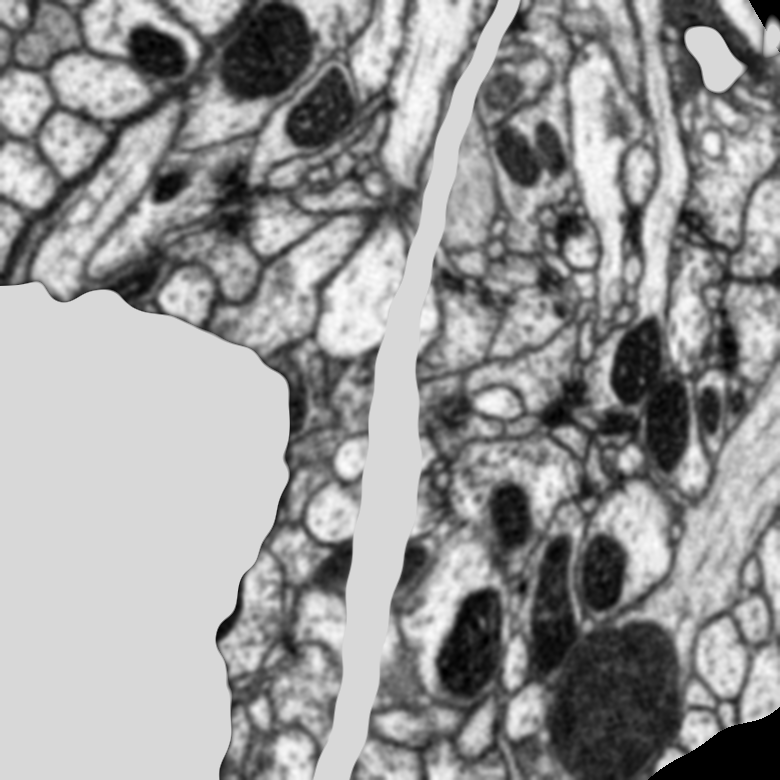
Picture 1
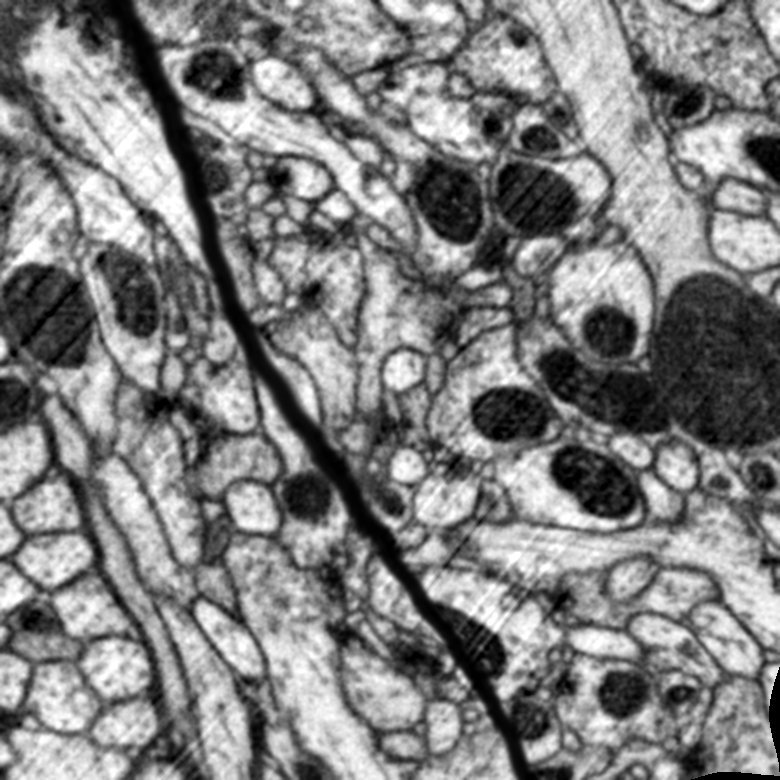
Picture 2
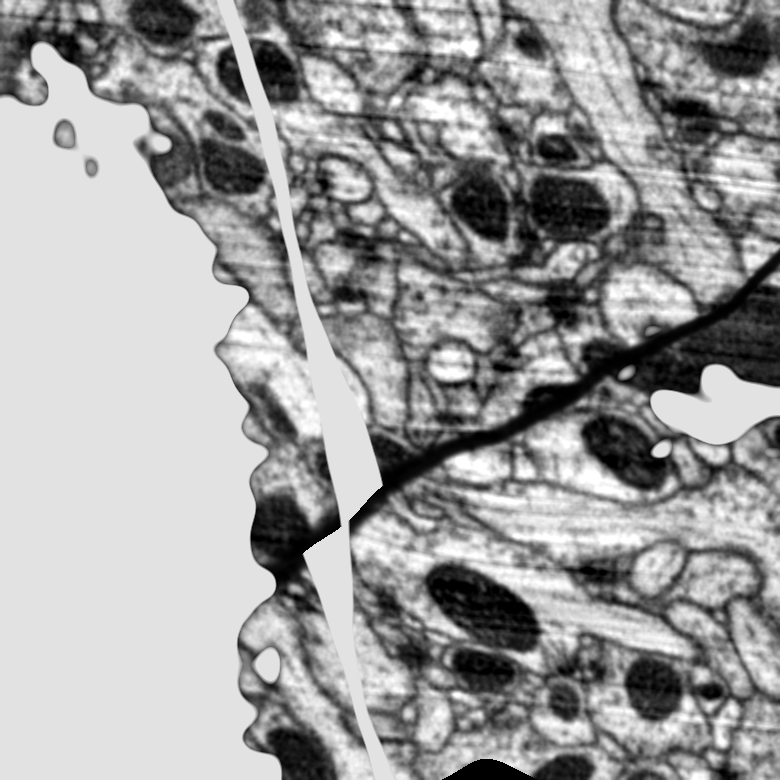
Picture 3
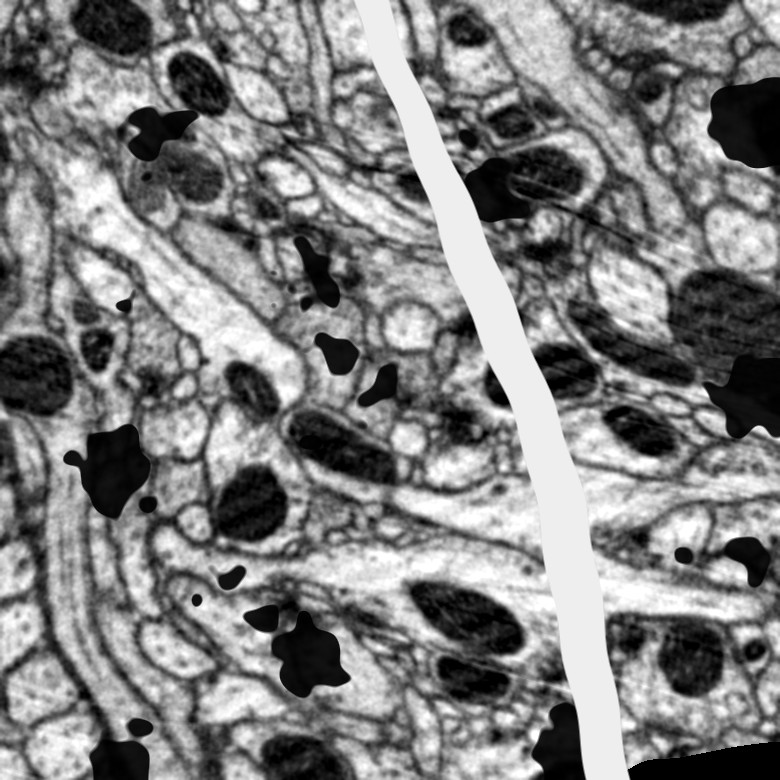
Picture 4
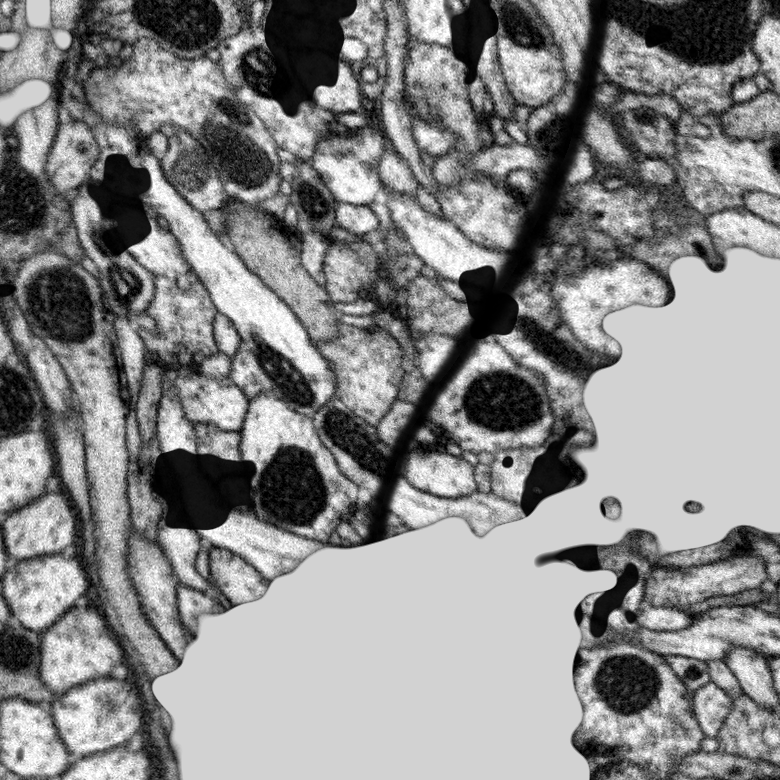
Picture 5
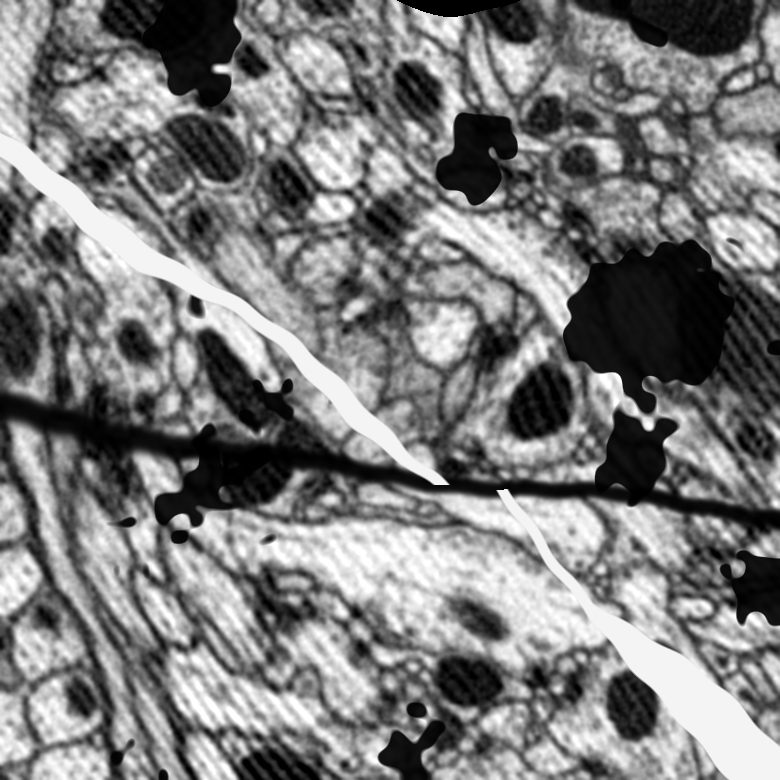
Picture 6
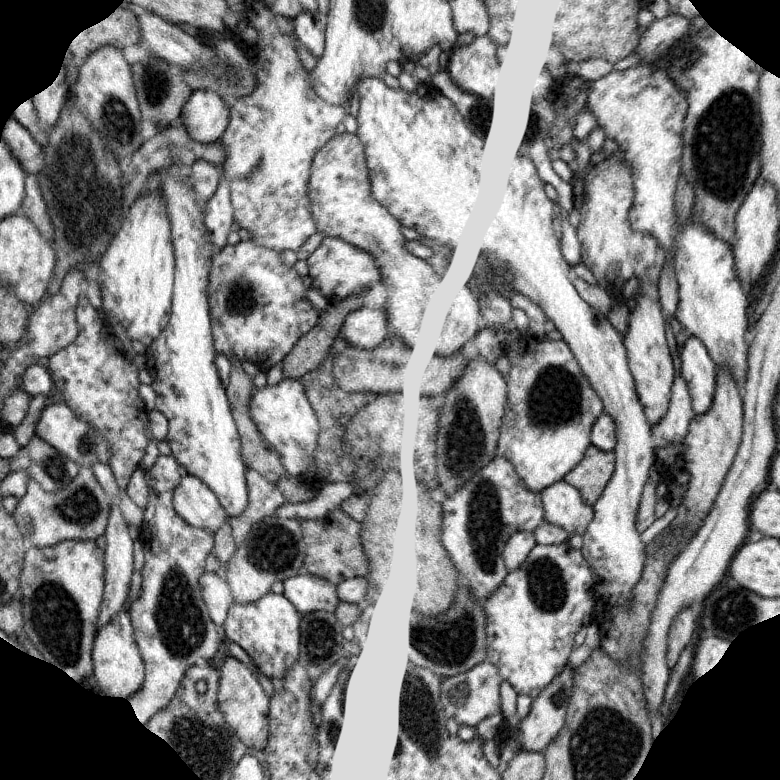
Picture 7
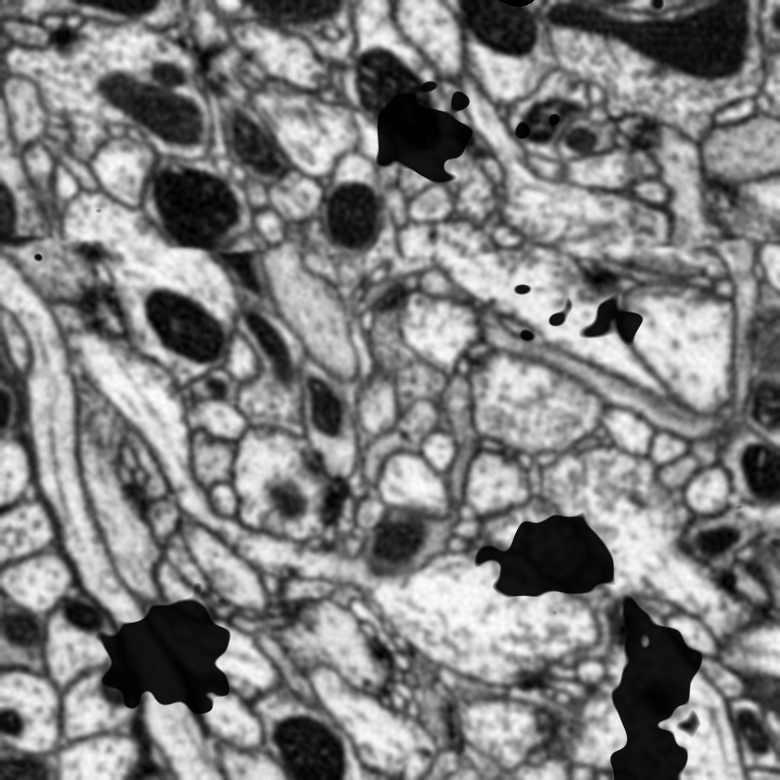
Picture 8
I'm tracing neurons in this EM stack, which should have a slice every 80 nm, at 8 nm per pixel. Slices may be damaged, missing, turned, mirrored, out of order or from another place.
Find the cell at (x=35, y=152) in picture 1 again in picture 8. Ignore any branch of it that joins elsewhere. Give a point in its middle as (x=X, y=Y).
(x=38, y=584)

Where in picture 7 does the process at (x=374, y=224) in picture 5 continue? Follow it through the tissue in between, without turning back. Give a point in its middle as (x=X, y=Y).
(x=307, y=591)

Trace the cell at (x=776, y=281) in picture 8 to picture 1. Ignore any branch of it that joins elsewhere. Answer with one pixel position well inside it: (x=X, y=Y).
(x=720, y=658)

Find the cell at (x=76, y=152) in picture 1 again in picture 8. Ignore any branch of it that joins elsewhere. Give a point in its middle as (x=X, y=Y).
(x=16, y=534)

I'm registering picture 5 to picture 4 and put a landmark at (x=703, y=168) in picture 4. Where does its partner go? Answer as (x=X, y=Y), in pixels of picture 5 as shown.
(x=711, y=181)

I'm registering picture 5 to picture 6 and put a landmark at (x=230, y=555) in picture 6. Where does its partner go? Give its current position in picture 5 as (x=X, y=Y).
(x=274, y=567)

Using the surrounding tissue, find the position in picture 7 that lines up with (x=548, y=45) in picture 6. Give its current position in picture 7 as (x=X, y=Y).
(x=41, y=561)

